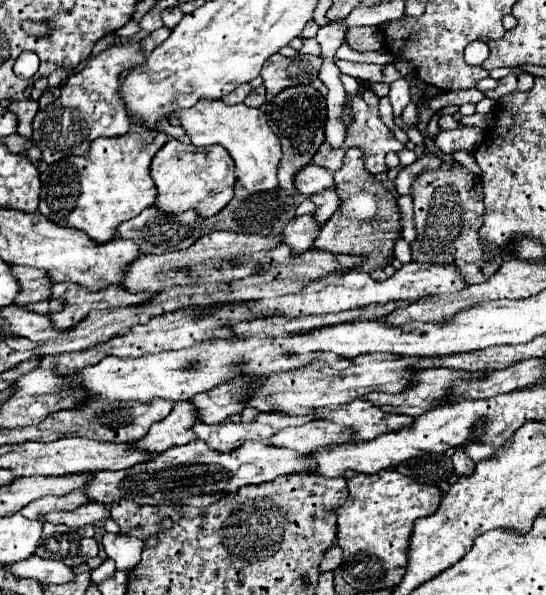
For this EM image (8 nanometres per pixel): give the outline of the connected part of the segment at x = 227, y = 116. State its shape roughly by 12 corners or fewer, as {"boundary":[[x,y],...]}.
{"boundary":[[200,99],[174,113],[220,143],[248,191],[278,189],[280,139],[262,109]]}

